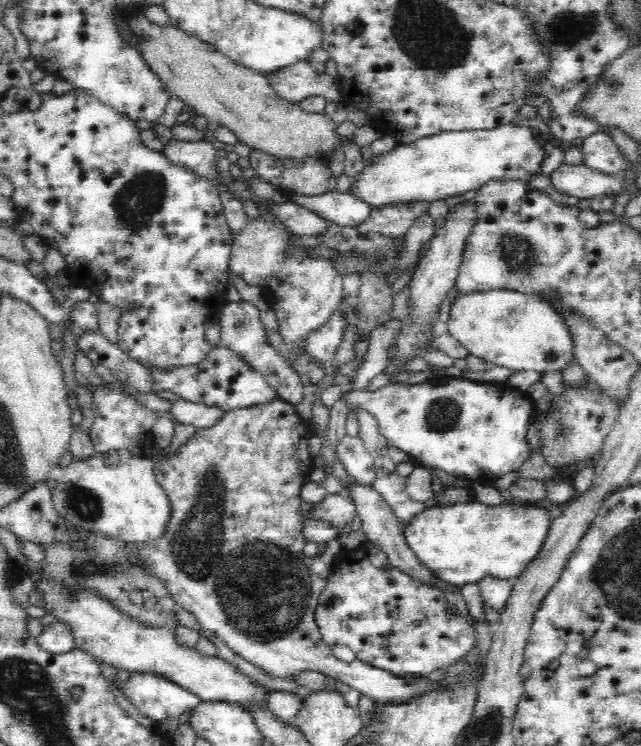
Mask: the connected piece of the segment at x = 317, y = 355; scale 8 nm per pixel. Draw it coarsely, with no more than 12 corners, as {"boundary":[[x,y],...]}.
{"boundary":[[338,309],[309,334],[303,348],[329,365],[338,352],[346,320]]}

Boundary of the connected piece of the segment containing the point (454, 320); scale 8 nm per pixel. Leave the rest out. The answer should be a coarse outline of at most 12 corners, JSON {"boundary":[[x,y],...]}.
{"boundary":[[538,295],[457,296],[449,333],[514,372],[560,372],[573,335]]}

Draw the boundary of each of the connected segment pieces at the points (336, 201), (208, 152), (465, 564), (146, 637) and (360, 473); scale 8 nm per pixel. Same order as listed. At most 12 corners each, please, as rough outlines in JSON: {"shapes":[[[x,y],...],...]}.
{"shapes":[[[334,190],[290,201],[341,227],[360,226],[371,204]],[[203,138],[164,145],[171,163],[214,175],[216,150]],[[432,503],[403,536],[447,584],[515,580],[548,509]],[[44,582],[41,607],[76,649],[156,674],[204,702],[266,707],[268,689],[231,663],[180,646],[92,592]],[[356,436],[339,442],[338,461],[356,482],[375,479],[373,457]]]}

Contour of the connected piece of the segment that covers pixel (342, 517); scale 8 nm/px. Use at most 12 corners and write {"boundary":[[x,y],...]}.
{"boundary":[[329,494],[314,504],[313,514],[339,530],[357,510],[350,496]]}

